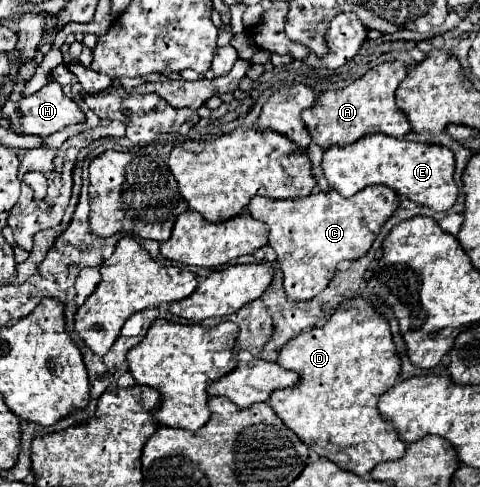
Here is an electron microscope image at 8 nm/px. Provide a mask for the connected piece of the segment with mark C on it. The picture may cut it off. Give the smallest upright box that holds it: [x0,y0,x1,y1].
[247,186,397,300]

